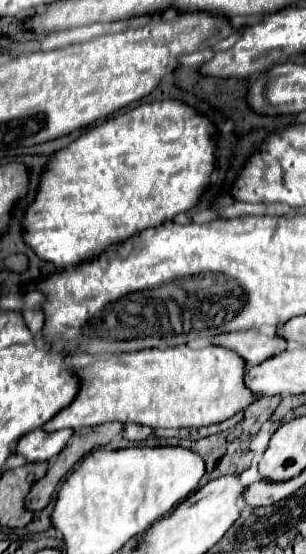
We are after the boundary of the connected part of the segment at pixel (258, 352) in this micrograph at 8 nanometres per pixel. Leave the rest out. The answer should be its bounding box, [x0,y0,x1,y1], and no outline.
[211,329,287,367]

